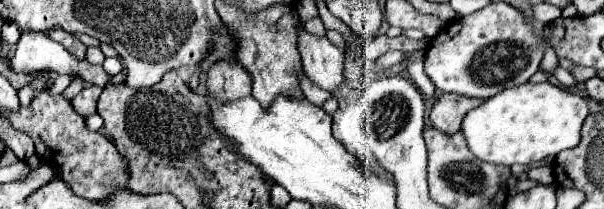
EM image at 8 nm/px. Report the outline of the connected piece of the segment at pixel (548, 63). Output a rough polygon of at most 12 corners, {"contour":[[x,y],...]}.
{"contour":[[547,46],[540,69],[552,73],[559,66],[553,48]]}

